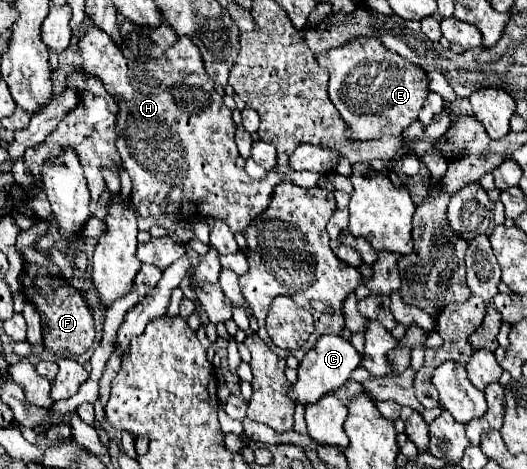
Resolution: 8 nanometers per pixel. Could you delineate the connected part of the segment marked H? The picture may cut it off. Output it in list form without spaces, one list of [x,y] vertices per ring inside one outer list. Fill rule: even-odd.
[[[88,27],[84,35],[78,39],[78,53],[82,57],[82,69],[88,71],[90,75],[96,75],[104,81],[106,91],[120,101],[120,113],[118,113],[118,151],[124,163],[124,169],[128,171],[132,179],[132,193],[130,199],[138,209],[140,217],[152,215],[166,215],[166,213],[176,213],[176,215],[186,211],[188,215],[198,213],[198,215],[210,215],[224,219],[230,229],[244,231],[248,223],[260,215],[272,199],[272,189],[276,183],[289,180],[304,188],[315,187],[321,175],[308,171],[292,172],[291,175],[284,176],[279,173],[268,173],[264,179],[256,181],[246,175],[244,169],[236,167],[238,158],[238,147],[234,141],[234,121],[232,121],[232,111],[224,105],[222,97],[214,91],[214,81],[206,75],[206,67],[202,63],[202,53],[198,47],[194,47],[190,37],[180,37],[160,59],[140,63],[136,65],[134,61],[126,59],[120,49],[114,45],[114,41],[100,31],[98,27]]]

